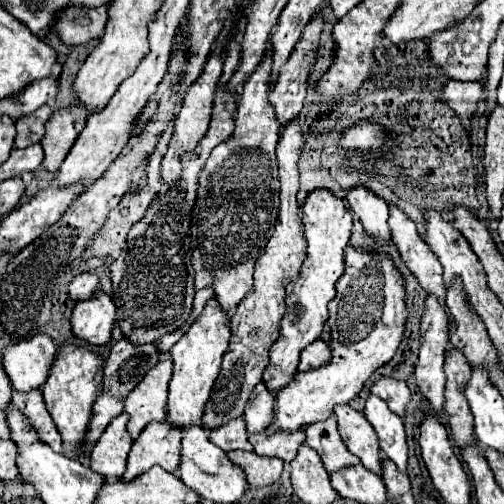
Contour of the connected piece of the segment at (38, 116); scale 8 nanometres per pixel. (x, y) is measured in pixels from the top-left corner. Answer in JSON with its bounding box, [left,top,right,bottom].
[16,106,52,148]

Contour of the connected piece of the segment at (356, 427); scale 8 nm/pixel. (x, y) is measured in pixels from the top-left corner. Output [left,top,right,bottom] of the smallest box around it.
[334,406,382,474]

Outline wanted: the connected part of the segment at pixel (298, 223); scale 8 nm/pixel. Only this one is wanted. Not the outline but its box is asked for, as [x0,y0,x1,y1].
[200,122,304,430]

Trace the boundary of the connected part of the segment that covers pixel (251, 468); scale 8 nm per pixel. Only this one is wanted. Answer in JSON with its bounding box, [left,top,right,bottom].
[228,450,284,488]

